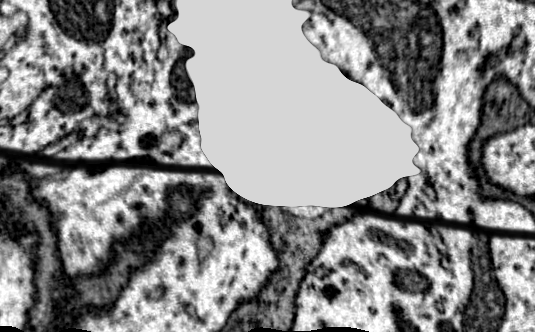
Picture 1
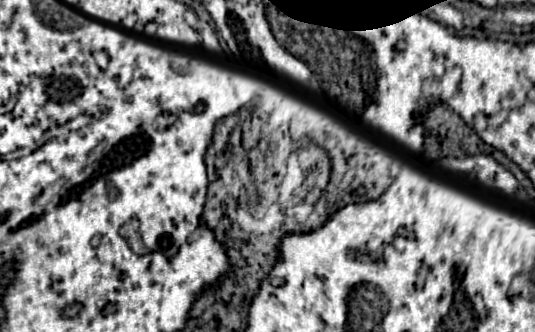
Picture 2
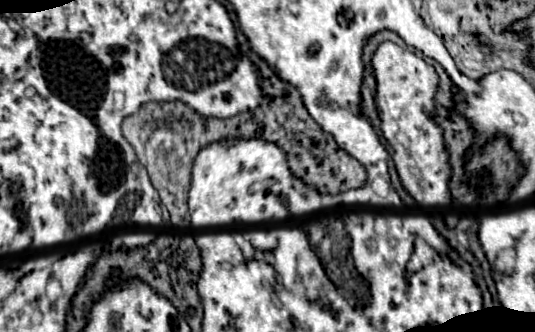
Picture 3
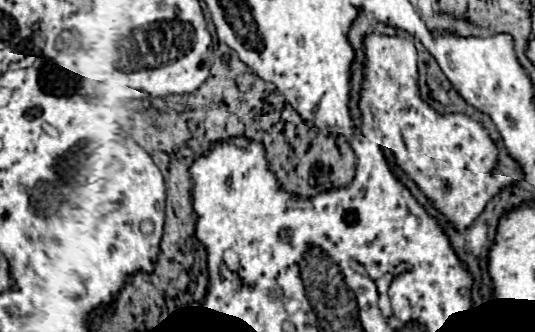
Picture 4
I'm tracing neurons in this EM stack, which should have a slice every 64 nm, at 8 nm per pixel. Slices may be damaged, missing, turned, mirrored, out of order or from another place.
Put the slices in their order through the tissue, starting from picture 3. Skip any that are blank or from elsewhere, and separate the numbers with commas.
3, 4, 2, 1

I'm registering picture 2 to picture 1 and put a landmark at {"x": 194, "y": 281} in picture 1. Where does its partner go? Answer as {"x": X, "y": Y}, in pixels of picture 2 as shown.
{"x": 159, "y": 291}

